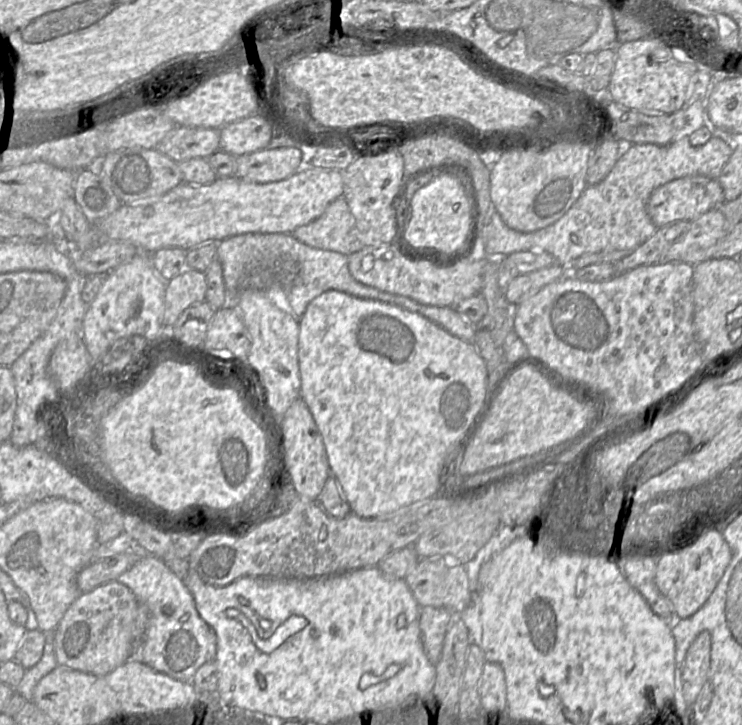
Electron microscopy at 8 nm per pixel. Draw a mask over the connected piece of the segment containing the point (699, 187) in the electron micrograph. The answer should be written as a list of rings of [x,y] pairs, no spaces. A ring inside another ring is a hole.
[[[686,176],[656,188],[647,204],[647,212],[657,228],[674,221],[692,222],[709,210],[720,207],[725,201],[723,189],[718,179],[705,176]]]

